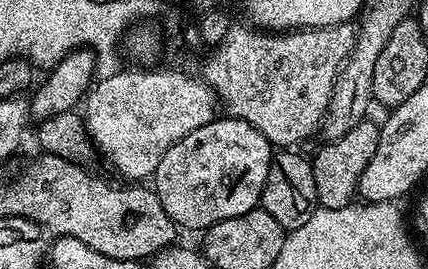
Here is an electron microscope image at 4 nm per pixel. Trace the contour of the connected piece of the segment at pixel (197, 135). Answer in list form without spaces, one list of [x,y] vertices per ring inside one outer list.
[[[218,116],[213,122],[204,124],[204,128],[188,132],[184,140],[180,140],[175,146],[168,148],[168,152],[164,152],[156,172],[152,175],[152,189],[158,195],[160,204],[164,204],[164,212],[168,212],[175,227],[187,226],[190,230],[202,232],[220,220],[244,216],[244,212],[255,209],[261,203],[271,157],[270,142],[263,134],[256,132],[252,124],[239,118]]]

